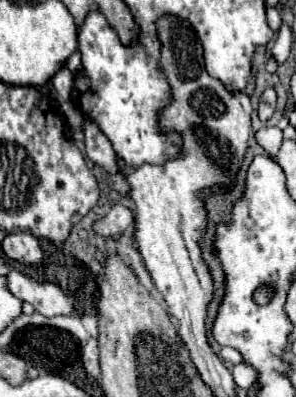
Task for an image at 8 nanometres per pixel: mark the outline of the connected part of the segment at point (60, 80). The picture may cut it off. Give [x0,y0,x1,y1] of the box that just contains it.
[53,68,75,100]

